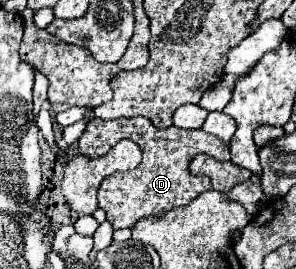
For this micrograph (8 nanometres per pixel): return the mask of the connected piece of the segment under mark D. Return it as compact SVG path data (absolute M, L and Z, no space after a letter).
M145 117L111 119L111 121L91 119L87 123L85 133L79 139L79 153L87 157L101 157L101 155L107 155L107 151L111 151L111 147L121 139L135 141L143 151L143 161L133 171L127 171L127 173L119 171L119 173L113 173L111 177L105 177L99 187L99 207L107 211L107 221L115 229L133 227L139 219L163 215L165 211L171 211L173 207L183 207L185 203L195 199L199 193L211 189L211 183L213 183L213 189L227 193L235 185L247 181L253 175L251 171L245 171L243 167L237 167L235 163L231 163L229 147L221 139L205 133L203 129L181 129L175 125L167 129L157 129Z

